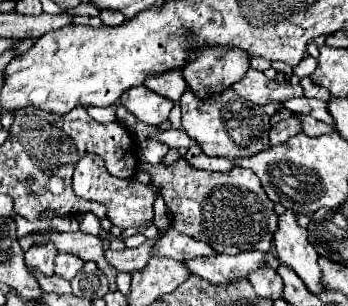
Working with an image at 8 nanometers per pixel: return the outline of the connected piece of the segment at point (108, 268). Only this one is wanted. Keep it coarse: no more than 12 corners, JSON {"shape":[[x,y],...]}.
{"shape":[[55,232],[35,236],[53,242],[59,252],[91,260],[117,290],[117,270],[105,260],[99,236],[83,232]]}

